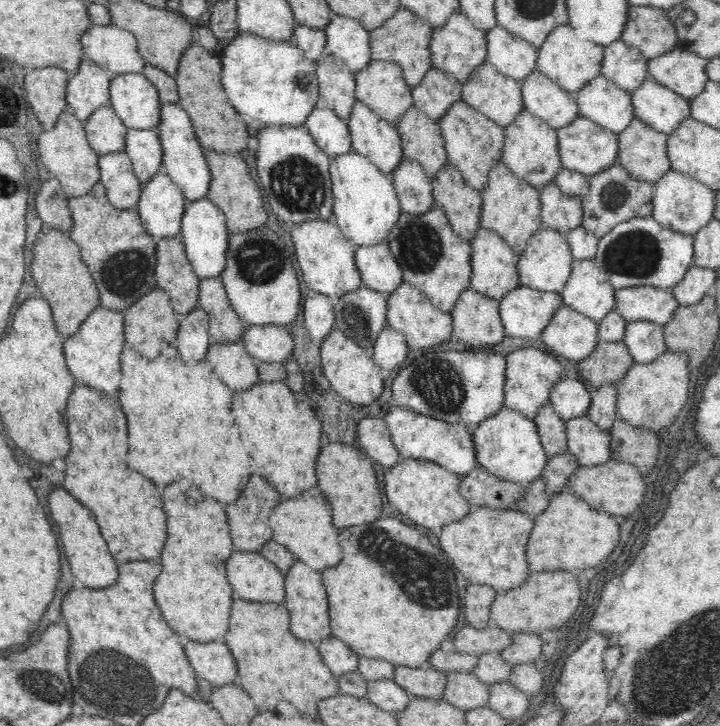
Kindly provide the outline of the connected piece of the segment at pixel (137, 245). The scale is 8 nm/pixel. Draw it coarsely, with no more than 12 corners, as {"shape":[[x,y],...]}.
{"shape":[[100,181],[69,202],[68,236],[102,307],[124,312],[154,280],[156,239]]}

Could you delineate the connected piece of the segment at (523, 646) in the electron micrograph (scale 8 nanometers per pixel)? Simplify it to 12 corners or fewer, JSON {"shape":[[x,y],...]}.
{"shape":[[511,634],[500,656],[512,666],[531,664],[542,652],[540,636]]}

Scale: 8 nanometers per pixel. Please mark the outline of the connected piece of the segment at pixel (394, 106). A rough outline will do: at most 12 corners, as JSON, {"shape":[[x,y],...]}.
{"shape":[[398,63],[355,73],[356,98],[396,125],[414,104]]}

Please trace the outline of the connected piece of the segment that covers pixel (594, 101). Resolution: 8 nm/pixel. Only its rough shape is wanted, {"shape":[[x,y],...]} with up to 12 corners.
{"shape":[[604,75],[575,93],[579,116],[616,134],[634,120],[630,94]]}

